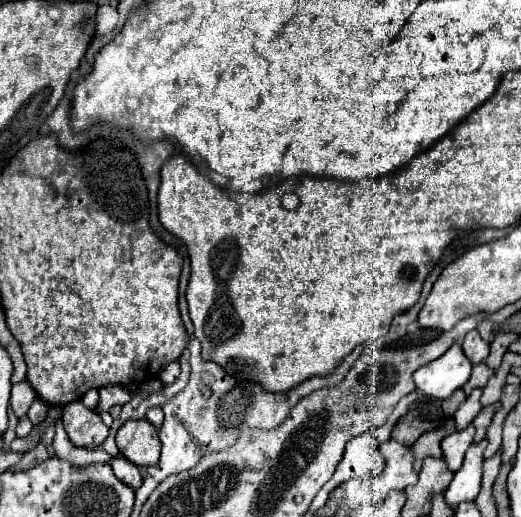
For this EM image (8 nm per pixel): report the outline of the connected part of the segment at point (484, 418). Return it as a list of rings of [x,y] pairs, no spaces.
[[[486,406],[486,408],[482,408],[482,412],[480,412],[478,418],[474,420],[474,426],[476,426],[474,442],[480,442],[480,440],[486,436],[486,428],[490,426],[492,416],[494,416],[494,406]]]

